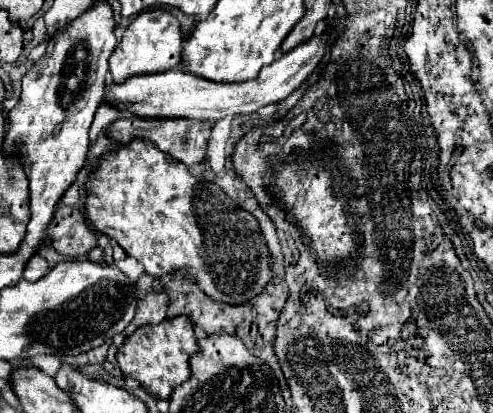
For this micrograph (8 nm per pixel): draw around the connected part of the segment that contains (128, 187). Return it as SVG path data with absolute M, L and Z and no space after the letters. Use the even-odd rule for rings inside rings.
M135 138L119 150L105 154L87 190L89 196L85 204L91 224L113 238L127 256L137 258L149 276L161 278L171 272L185 272L209 298L223 304L249 302L273 280L271 252L261 236L257 218L231 202L217 184L197 180L183 162L161 152L147 140Z

